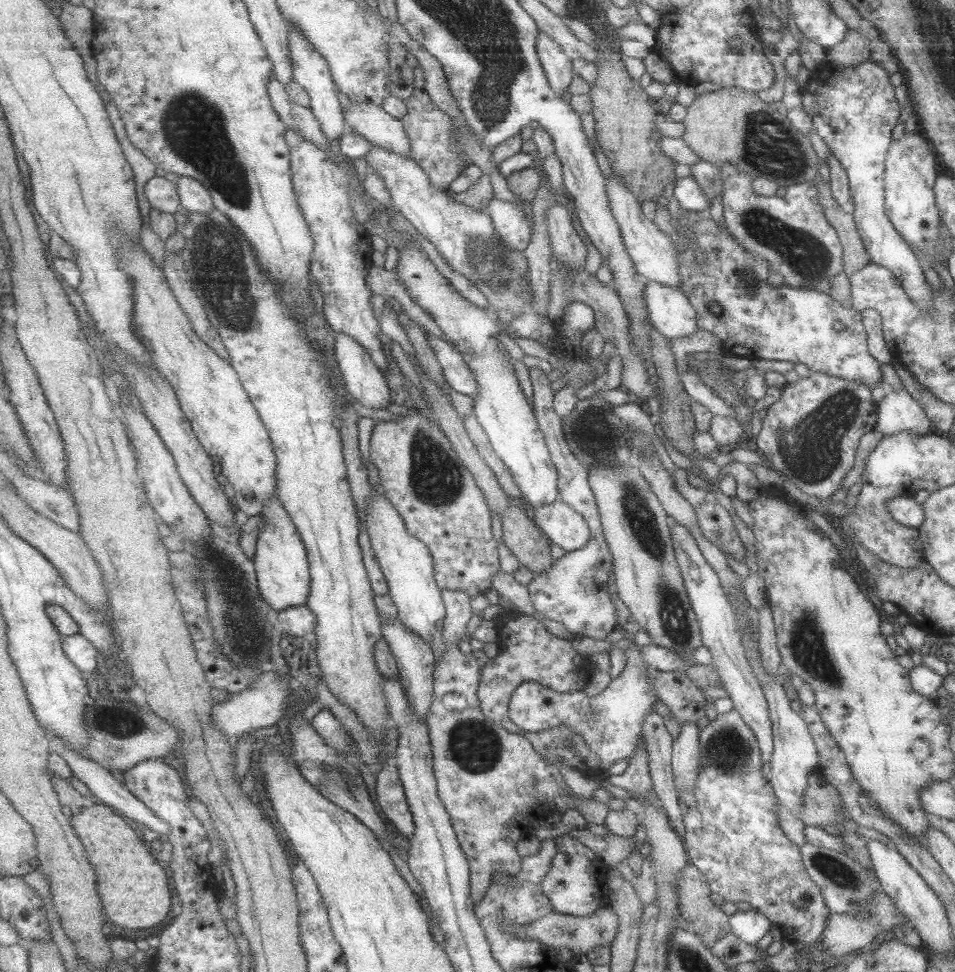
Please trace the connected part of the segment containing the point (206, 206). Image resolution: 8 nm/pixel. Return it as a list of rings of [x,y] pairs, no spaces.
[[[181,177],[178,187],[183,206],[192,214],[195,212],[211,213],[216,210],[212,191],[200,180]]]

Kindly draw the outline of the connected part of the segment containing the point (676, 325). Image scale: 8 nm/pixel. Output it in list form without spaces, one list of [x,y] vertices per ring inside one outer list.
[[[646,281],[644,298],[650,324],[666,338],[675,340],[698,331],[697,312],[682,290]]]

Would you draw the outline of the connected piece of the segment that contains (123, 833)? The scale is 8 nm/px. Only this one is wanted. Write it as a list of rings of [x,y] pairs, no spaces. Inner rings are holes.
[[[106,804],[84,808],[81,813],[74,814],[72,819],[100,874],[100,894],[104,896],[112,922],[116,922],[110,924],[111,929],[142,930],[164,922],[174,906],[174,890],[170,886],[168,870],[158,862],[162,855],[156,845],[146,842],[130,824],[130,820]]]

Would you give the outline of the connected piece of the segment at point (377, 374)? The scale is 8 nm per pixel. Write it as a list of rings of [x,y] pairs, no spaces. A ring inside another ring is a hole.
[[[336,331],[335,352],[352,395],[366,408],[388,409],[392,388],[370,350],[350,334]]]

